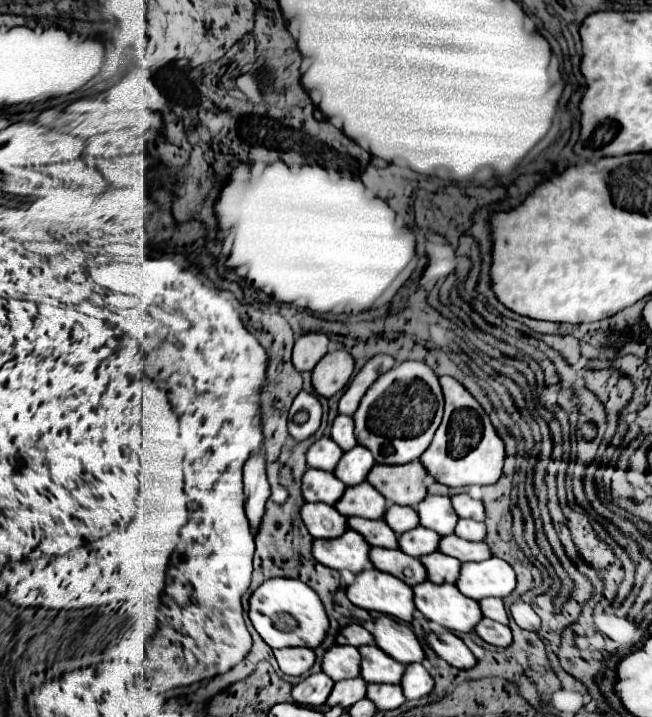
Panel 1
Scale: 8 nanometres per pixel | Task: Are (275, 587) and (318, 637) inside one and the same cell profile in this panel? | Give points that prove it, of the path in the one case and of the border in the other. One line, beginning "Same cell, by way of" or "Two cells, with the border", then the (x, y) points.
Same cell, by way of (316, 619)

